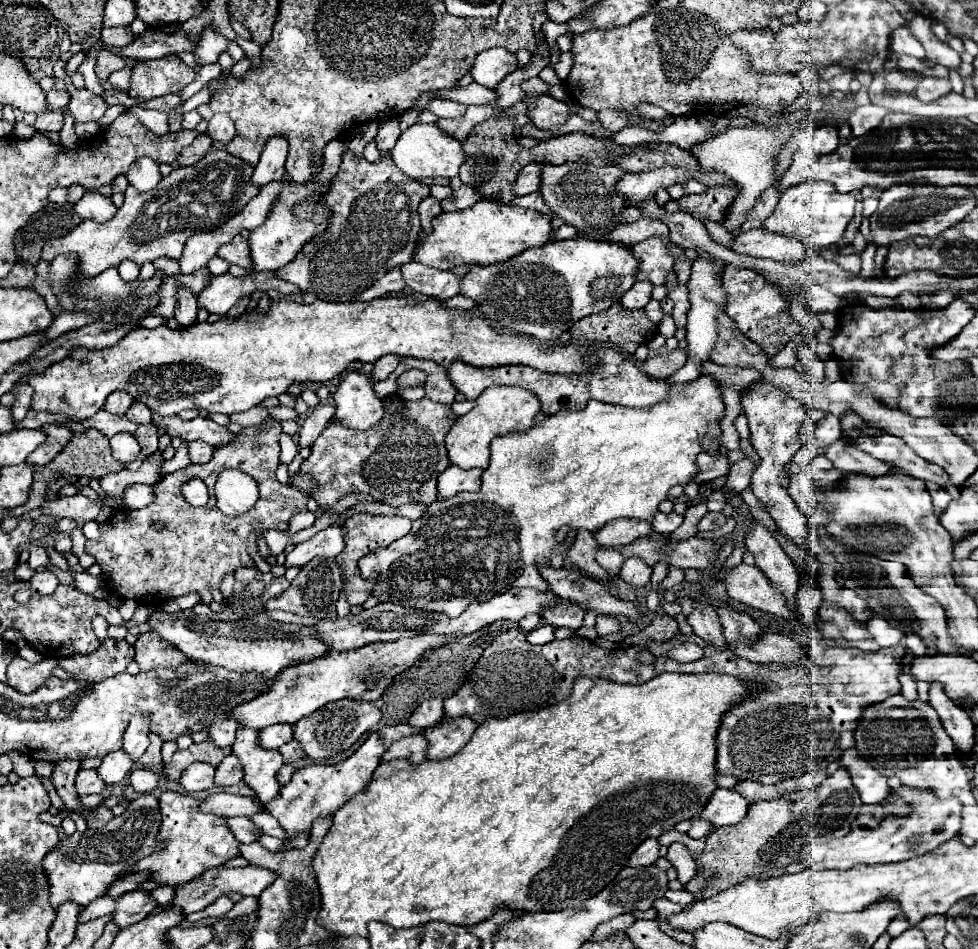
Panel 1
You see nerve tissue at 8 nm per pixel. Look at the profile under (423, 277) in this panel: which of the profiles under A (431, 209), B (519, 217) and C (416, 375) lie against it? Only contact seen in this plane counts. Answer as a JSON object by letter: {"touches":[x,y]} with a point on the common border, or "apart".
{"A":"apart","B":{"touches":[431,266]},"C":"apart"}

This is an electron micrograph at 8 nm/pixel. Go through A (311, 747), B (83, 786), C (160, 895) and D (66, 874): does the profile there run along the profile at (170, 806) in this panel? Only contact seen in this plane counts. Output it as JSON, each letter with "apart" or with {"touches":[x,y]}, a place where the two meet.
{"A":"apart","B":"apart","C":{"touches":[170,886]},"D":{"touches":[156,836]}}

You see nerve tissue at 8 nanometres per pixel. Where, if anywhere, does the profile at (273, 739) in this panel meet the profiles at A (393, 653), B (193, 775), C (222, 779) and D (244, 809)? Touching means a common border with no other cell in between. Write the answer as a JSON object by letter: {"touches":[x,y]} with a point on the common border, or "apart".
{"A":{"touches":[277,723]},"B":"apart","C":"apart","D":"apart"}

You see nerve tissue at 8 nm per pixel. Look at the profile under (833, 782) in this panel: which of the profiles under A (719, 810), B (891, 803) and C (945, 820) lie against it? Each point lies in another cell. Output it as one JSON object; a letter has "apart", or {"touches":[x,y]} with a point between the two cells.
{"A":{"touches":[739,822]},"B":"apart","C":{"touches":[850,825]}}

